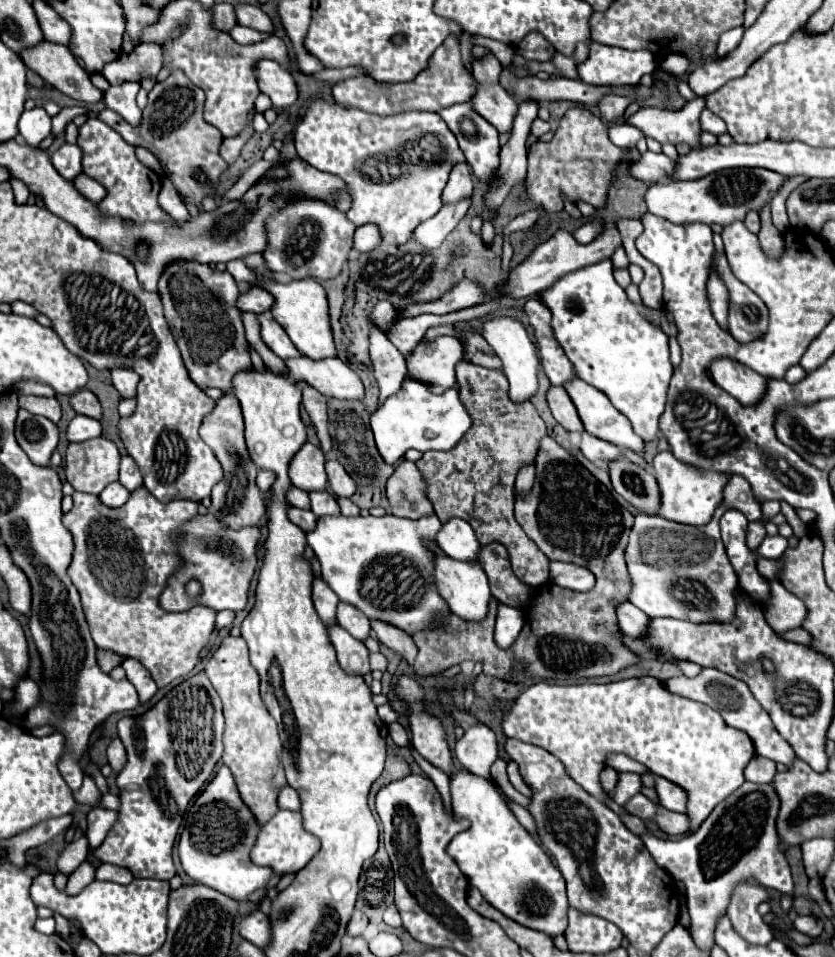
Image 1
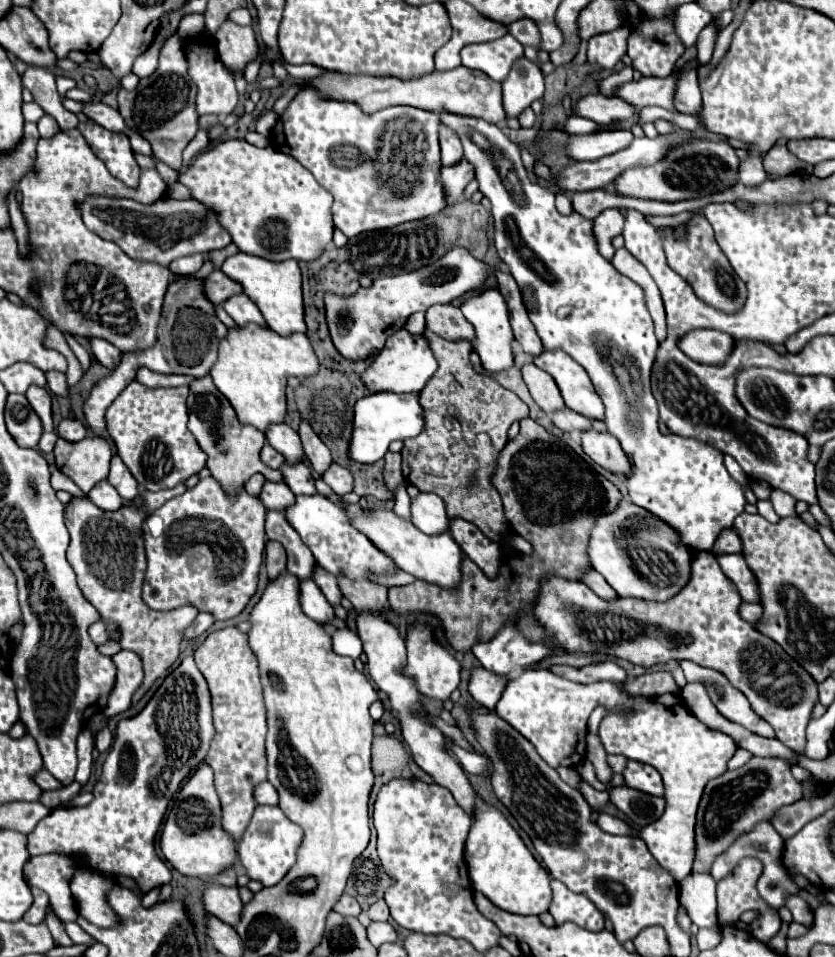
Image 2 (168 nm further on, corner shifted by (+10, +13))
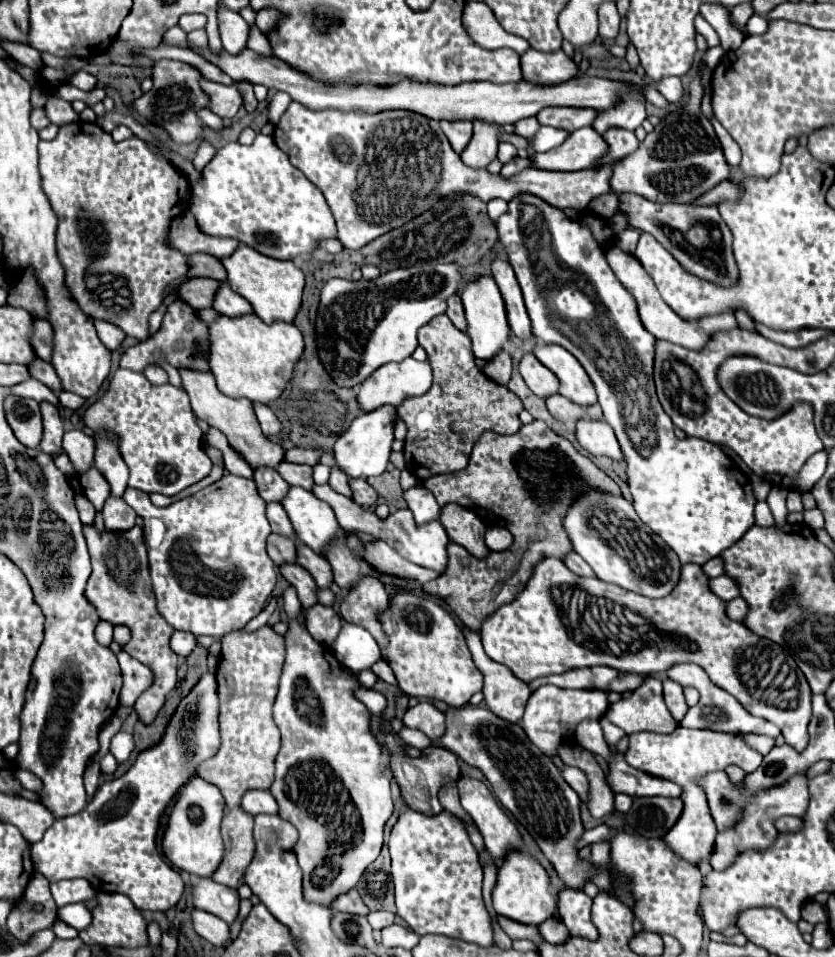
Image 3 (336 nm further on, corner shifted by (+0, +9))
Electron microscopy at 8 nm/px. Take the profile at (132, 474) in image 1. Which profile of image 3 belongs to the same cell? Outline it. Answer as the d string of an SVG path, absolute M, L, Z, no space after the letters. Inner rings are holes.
M225 473L213 485L191 497L179 499L169 507L155 507L147 493L135 493L135 489L127 489L123 499L144 519L143 530L157 609L173 629L189 631L193 635L223 637L231 631L243 629L263 611L265 601L275 587L277 567L275 563L271 567L271 559L265 551L271 527L267 525L263 499L255 489L253 479Z

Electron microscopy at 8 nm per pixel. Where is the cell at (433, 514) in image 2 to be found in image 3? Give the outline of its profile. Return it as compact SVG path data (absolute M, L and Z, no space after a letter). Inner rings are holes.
M415 485L403 491L403 499L407 501L407 507L419 525L437 519L441 513L441 507L437 505L435 497L431 497L431 491L427 491L423 485Z

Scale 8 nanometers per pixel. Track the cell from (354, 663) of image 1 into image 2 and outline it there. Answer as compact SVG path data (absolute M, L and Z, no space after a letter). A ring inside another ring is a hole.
M301 581L301 607L307 617L317 621L319 625L331 627L335 621L335 611L329 601L325 601L325 595L313 581Z

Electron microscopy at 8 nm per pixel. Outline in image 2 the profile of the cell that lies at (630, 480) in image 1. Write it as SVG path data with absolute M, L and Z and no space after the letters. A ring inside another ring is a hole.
M585 431L581 433L583 451L603 469L615 473L615 475L627 475L631 471L631 461L621 449L619 441L611 433L597 433L597 431Z

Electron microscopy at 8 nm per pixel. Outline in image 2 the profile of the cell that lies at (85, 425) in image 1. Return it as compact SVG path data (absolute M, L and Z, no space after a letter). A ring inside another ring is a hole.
M67 417L67 419L63 419L63 421L59 423L57 433L59 433L59 437L63 437L63 439L67 439L67 441L81 441L81 439L87 435L87 427L83 425L83 421Z

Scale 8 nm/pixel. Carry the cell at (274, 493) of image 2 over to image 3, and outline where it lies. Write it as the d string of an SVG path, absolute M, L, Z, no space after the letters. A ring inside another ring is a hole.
M273 467L253 469L253 481L257 483L257 491L265 501L281 501L283 493L289 489L289 485Z

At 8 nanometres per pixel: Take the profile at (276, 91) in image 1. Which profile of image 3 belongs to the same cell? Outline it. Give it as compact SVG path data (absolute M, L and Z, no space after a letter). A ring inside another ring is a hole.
M219 5L217 21L219 21L219 35L225 51L239 53L241 49L247 47L247 23L239 13Z

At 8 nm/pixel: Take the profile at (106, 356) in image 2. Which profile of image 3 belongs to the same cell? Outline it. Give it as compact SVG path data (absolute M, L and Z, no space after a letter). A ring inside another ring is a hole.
M95 319L95 327L97 327L97 335L99 335L101 343L107 345L109 351L115 351L115 349L121 347L121 343L123 343L123 339L125 339L125 333L123 333L117 325L113 325L113 323L109 323L109 321Z

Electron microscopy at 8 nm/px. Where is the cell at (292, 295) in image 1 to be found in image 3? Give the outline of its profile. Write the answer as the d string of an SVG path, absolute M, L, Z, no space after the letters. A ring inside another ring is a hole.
M239 245L233 255L221 259L225 271L227 271L227 283L235 293L245 297L255 315L263 321L287 321L291 323L301 307L301 293L303 293L303 271L295 267L291 261L279 261L273 257L267 257L263 253L257 253L249 245Z

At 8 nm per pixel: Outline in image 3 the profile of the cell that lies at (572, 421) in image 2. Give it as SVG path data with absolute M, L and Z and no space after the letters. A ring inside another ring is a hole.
M559 393L547 397L547 399L545 399L545 405L547 405L549 413L551 413L555 419L559 419L559 421L569 421L569 419L571 419L571 421L577 421L579 417L585 417L583 407L575 405L573 401L565 399L565 397L559 395Z

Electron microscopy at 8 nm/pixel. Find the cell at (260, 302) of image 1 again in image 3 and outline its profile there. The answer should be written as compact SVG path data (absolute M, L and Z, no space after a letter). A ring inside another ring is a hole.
M185 279L177 289L177 297L191 305L195 311L199 311L213 305L217 287L219 281L215 279Z

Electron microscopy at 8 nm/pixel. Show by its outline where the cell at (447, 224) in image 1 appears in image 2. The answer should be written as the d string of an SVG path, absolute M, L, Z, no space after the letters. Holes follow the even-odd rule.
M463 159L461 165L453 165L449 169L441 169L441 183L445 191L447 207L455 205L463 195L463 189L473 181L473 167Z

